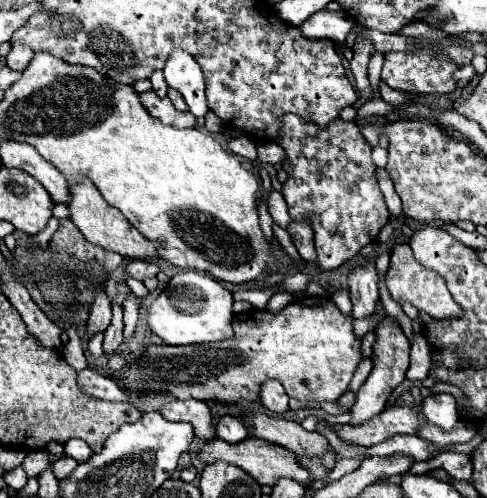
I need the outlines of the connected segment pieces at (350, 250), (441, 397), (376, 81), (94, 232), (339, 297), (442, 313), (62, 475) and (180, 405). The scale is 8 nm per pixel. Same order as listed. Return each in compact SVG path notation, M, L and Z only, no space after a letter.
M293 114L283 118L279 146L283 146L287 152L287 160L283 168L289 172L289 180L283 184L283 196L289 206L289 214L293 220L309 218L313 224L317 272L335 270L345 260L353 258L363 246L371 244L379 236L381 228L389 222L389 210L375 178L375 164L367 152L371 150L371 146L367 144L367 140L363 138L355 122L335 120L327 128L317 128L315 124L301 120L299 116L293 116Z
M437 394L437 396L429 396L423 400L423 408L425 408L425 416L431 424L439 426L441 430L449 432L453 428L457 428L459 424L459 412L455 406L455 400L451 394Z
M375 52L371 62L368 65L368 78L373 88L373 100L379 100L379 86L381 86L381 71L385 59L385 54L382 52Z
M81 178L79 182L69 182L69 194L71 194L71 200L69 200L71 222L81 230L85 240L89 240L91 244L101 246L105 250L115 250L121 256L157 258L155 244L151 240L145 240L145 236L141 236L141 232L137 232L137 228L133 228L133 224L121 214L121 210L109 206L91 180Z
M337 290L333 296L331 296L331 300L335 303L335 305L343 312L343 314L350 314L352 311L352 302L350 299L350 295L348 292L344 290Z
M399 244L399 246L393 248L386 275L386 285L395 302L399 302L399 304L403 304L403 302L415 304L417 310L427 312L429 316L433 316L433 318L437 318L437 320L449 320L449 318L461 318L461 316L463 316L463 310L461 310L461 306L453 300L451 292L447 290L445 280L443 280L437 272L427 270L425 266L421 266L421 264L415 260L413 250L411 250L409 244Z
M61 456L53 462L53 474L57 476L57 480L65 480L75 468L77 468L77 462L69 456Z
M167 400L159 414L165 418L165 420L185 420L189 424L193 424L195 428L195 434L201 438L201 440L209 440L209 436L215 436L215 430L211 426L211 412L209 412L209 406L201 400Z

